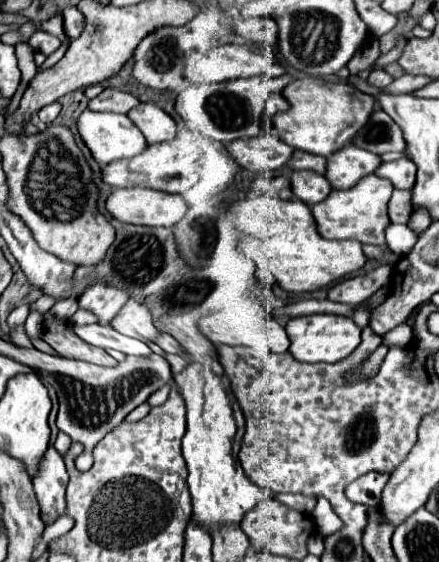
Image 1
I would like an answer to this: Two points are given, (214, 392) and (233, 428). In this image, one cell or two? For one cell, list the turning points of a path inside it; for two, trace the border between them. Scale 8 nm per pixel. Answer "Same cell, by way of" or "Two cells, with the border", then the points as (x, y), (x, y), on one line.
Same cell, by way of (222, 411)

